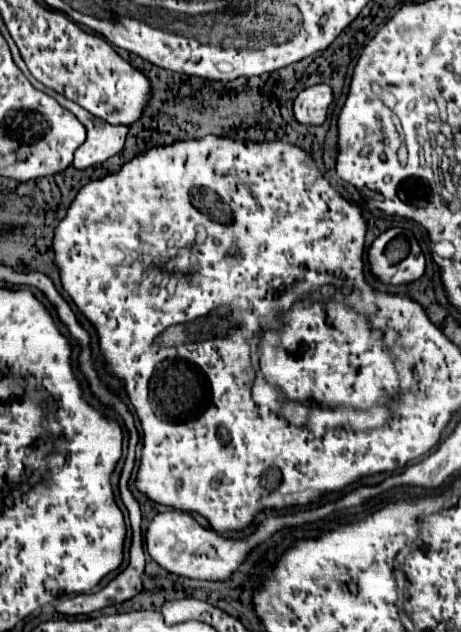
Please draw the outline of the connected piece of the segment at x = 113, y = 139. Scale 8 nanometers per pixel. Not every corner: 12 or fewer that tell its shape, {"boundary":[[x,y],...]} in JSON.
{"boundary":[[59,104],[75,114],[87,140],[73,166],[85,170],[123,150],[127,126],[107,124],[91,112]]}

